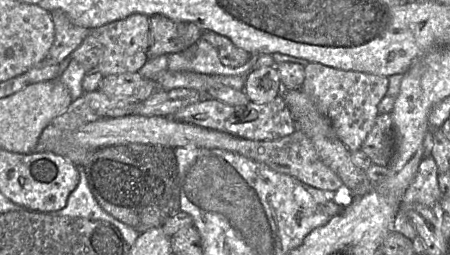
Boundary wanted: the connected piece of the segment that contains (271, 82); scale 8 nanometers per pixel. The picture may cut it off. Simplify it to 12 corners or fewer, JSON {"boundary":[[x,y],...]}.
{"boundary":[[275,66],[254,68],[246,75],[250,102],[266,104],[280,92]]}

